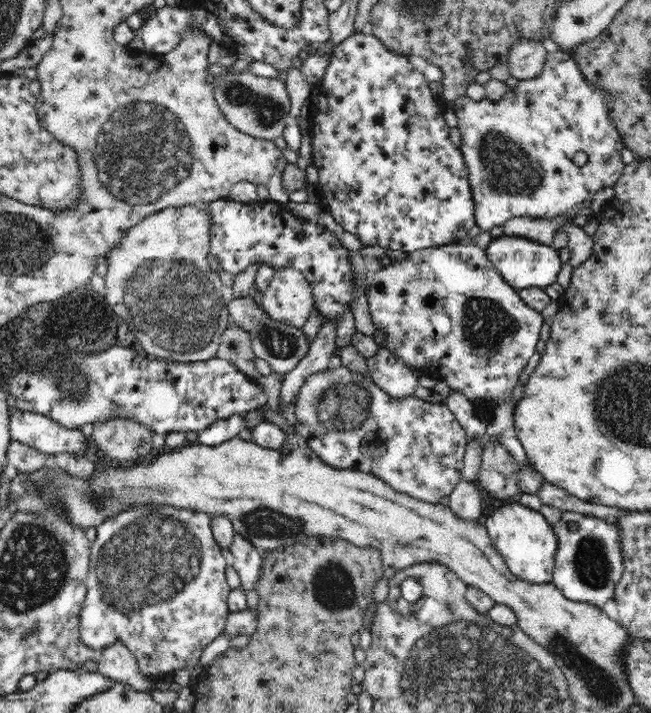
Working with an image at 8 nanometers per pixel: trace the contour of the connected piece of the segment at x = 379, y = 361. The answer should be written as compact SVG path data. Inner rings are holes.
M375 332L372 337L379 348L375 356L365 358L371 379L392 398L414 396L419 385L418 376L386 347L384 333Z

